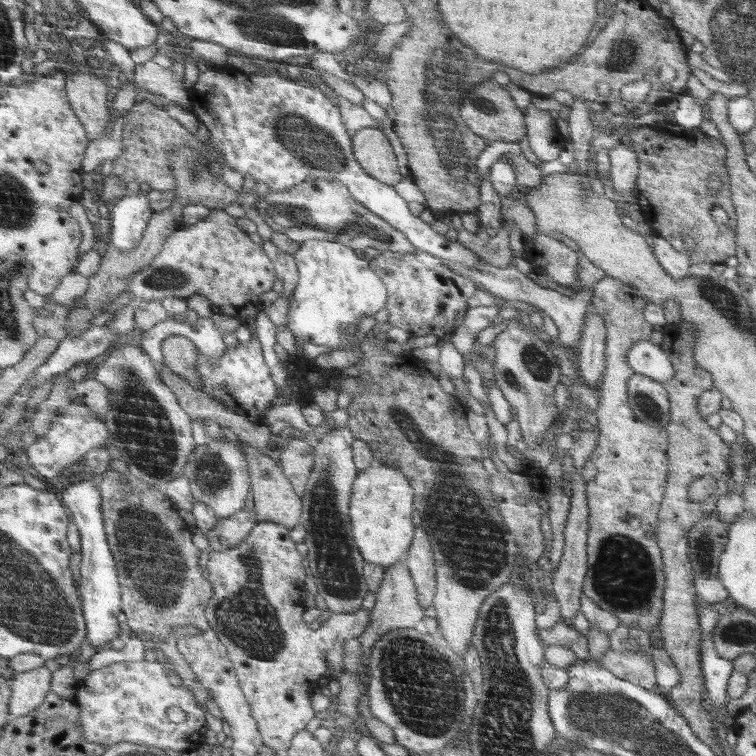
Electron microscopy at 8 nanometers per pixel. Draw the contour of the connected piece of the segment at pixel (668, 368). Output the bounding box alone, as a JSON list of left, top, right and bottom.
[626,340,674,383]

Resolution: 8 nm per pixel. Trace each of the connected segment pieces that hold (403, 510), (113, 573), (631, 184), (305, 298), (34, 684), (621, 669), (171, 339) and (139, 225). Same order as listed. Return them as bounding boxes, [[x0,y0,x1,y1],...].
[[349,462,414,569],[63,480,124,650],[609,145,638,200],[287,240,389,351],[12,666,54,719],[599,649,658,690],[162,335,205,392],[111,188,155,252]]

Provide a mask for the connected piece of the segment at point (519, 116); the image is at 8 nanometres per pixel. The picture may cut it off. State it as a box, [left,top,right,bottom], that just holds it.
[460,80,527,142]

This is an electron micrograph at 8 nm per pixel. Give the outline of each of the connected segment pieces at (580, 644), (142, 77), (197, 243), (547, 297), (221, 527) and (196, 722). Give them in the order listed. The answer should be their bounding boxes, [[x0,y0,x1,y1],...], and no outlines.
[[537,621,591,660],[134,48,191,110],[128,209,278,324],[442,261,593,348],[204,506,256,552],[76,661,209,752]]

